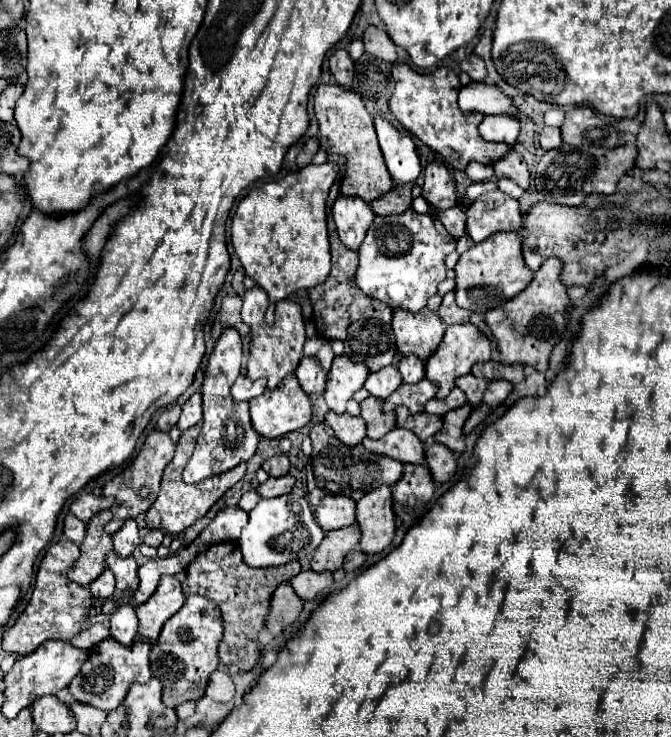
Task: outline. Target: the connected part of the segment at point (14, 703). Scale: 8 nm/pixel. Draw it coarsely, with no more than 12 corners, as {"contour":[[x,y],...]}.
{"contour":[[67,641],[17,657],[3,677],[3,715],[13,719],[65,689],[87,659]]}

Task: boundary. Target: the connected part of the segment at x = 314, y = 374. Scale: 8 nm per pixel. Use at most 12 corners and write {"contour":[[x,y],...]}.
{"contour":[[303,357],[295,371],[301,389],[321,395],[327,371],[315,357]]}

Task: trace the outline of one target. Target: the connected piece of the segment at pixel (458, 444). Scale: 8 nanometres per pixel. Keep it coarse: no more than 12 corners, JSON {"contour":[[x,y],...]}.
{"contour":[[471,405],[443,415],[443,429],[433,435],[437,443],[453,453],[465,451],[463,423]]}

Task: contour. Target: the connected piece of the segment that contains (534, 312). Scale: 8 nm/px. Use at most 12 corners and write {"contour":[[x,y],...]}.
{"contour":[[549,257],[485,323],[501,363],[547,371],[571,307]]}

